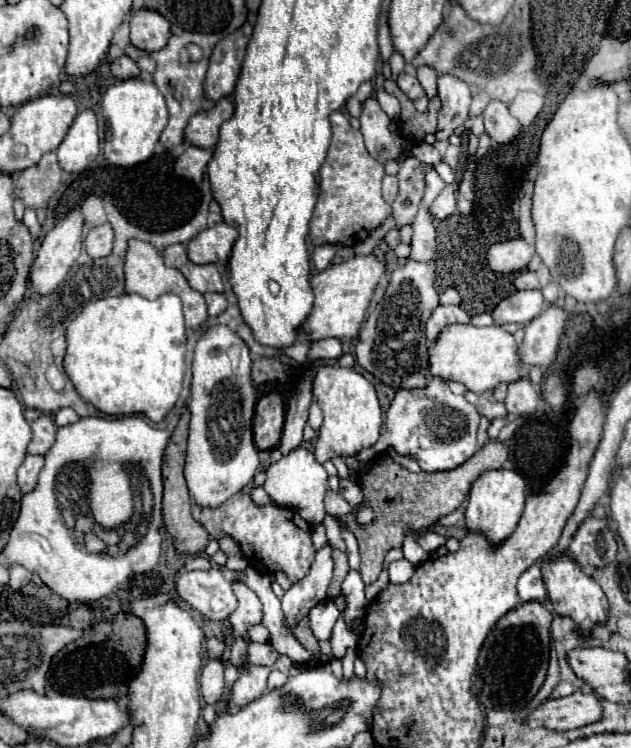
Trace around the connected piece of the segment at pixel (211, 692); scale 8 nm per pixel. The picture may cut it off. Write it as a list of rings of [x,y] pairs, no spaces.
[[[209,661],[201,669],[201,695],[205,703],[215,705],[223,695],[223,663],[221,661]]]

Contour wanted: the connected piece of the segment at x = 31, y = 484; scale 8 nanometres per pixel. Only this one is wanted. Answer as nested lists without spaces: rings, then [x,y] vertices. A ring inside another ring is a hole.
[[[27,455],[25,457],[25,461],[23,461],[23,465],[19,467],[19,471],[17,471],[17,477],[19,477],[19,487],[21,487],[21,491],[23,493],[29,493],[31,489],[35,489],[35,485],[37,485],[37,475],[39,475],[39,471],[43,469],[43,457],[41,455]]]

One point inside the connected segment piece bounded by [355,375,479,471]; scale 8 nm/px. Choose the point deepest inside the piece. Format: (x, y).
(437, 428)

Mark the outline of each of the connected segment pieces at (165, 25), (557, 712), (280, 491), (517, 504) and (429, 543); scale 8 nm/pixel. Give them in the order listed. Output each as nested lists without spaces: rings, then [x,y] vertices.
[[[137,9],[131,11],[131,45],[143,51],[159,51],[163,45],[167,45],[167,39],[171,35],[169,21],[149,9]]]
[[[577,691],[563,699],[543,701],[539,707],[527,713],[523,723],[535,721],[535,719],[543,721],[543,725],[551,731],[569,731],[569,729],[577,729],[599,721],[601,703],[595,693],[583,695]]]
[[[299,447],[291,451],[289,455],[281,457],[277,463],[269,465],[267,469],[267,479],[263,489],[271,495],[279,504],[289,505],[299,508],[297,512],[309,525],[319,525],[325,517],[325,507],[323,507],[323,495],[327,491],[327,473],[323,465],[315,463],[315,457],[309,449]]]
[[[491,469],[481,473],[471,483],[467,509],[465,509],[467,527],[487,535],[491,543],[501,543],[513,533],[515,525],[519,523],[525,505],[525,495],[527,495],[527,479],[517,469]]]
[[[427,531],[427,533],[423,533],[423,535],[419,537],[417,543],[419,543],[427,553],[431,553],[431,551],[435,551],[437,547],[445,545],[445,543],[447,543],[447,537],[445,537],[445,535],[439,535],[439,533],[435,533],[435,531]]]

